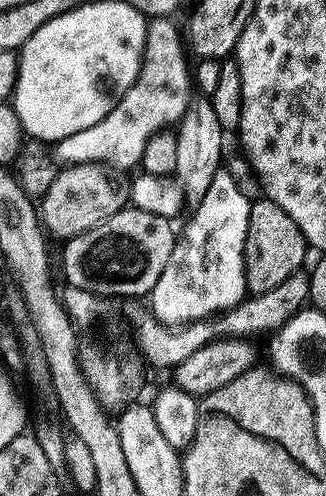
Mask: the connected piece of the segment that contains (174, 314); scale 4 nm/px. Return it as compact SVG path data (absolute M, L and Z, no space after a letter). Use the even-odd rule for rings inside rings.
M220 169L211 181L211 189L203 197L203 201L195 209L193 220L185 229L185 236L174 242L173 252L167 261L167 269L159 277L155 289L151 292L153 299L152 318L166 325L184 325L195 323L198 319L207 319L218 313L228 311L246 298L245 285L245 238L247 237L247 221L249 220L250 196L241 192L239 184L227 169Z

